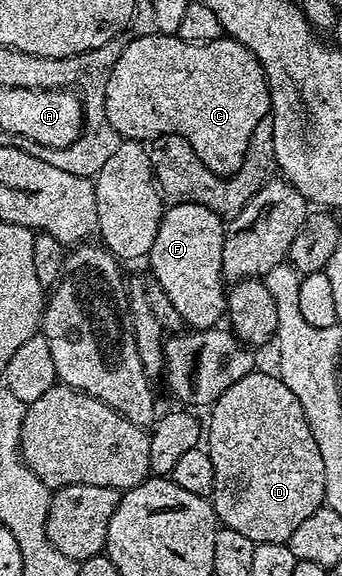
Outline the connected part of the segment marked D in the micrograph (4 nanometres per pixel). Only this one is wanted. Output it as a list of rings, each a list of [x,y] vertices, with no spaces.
[[[255,369],[247,377],[242,377],[211,404],[208,412],[213,422],[213,444],[207,450],[211,465],[215,465],[215,485],[211,502],[220,526],[230,527],[251,537],[258,543],[288,543],[291,533],[299,529],[302,521],[307,521],[325,503],[325,466],[323,453],[315,445],[311,425],[303,413],[303,405],[291,389],[276,374],[268,375]]]

